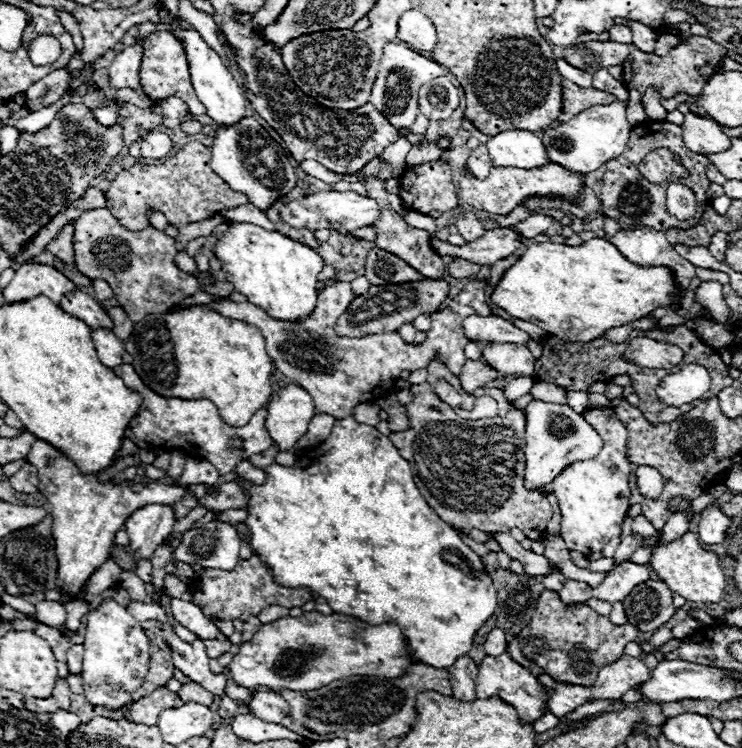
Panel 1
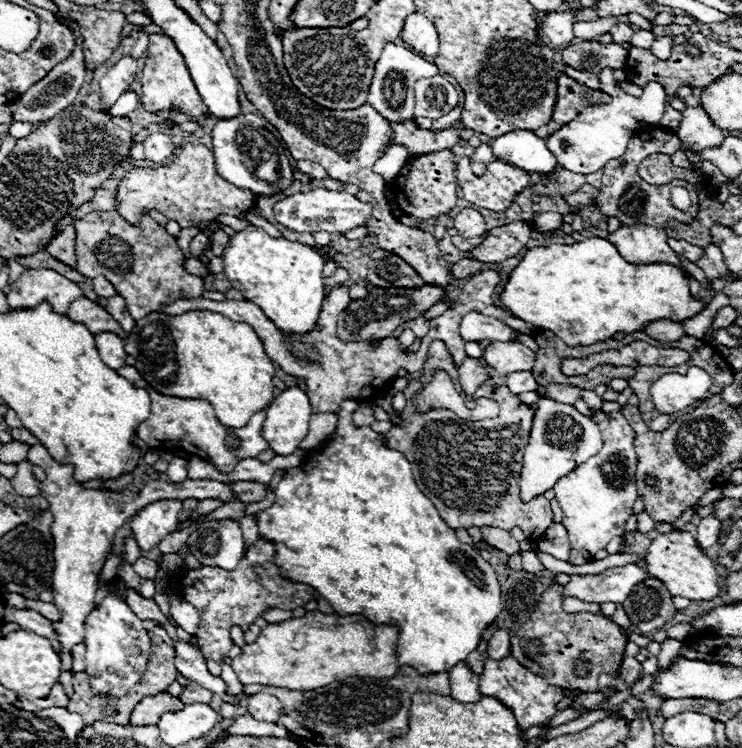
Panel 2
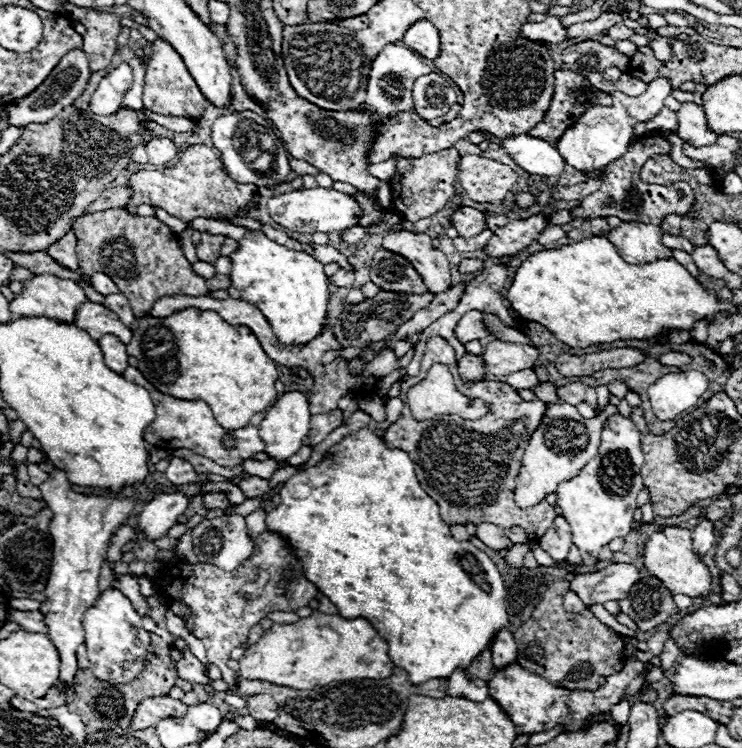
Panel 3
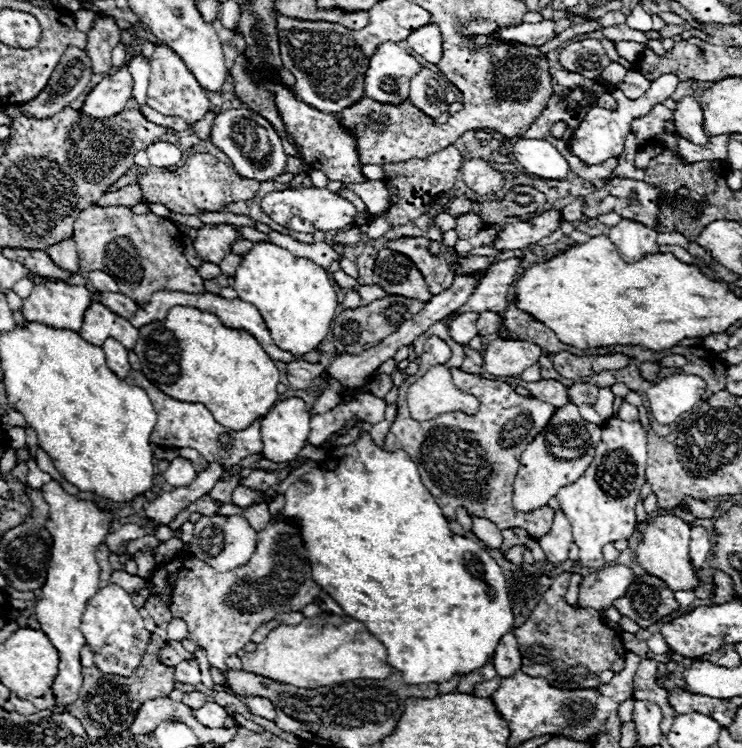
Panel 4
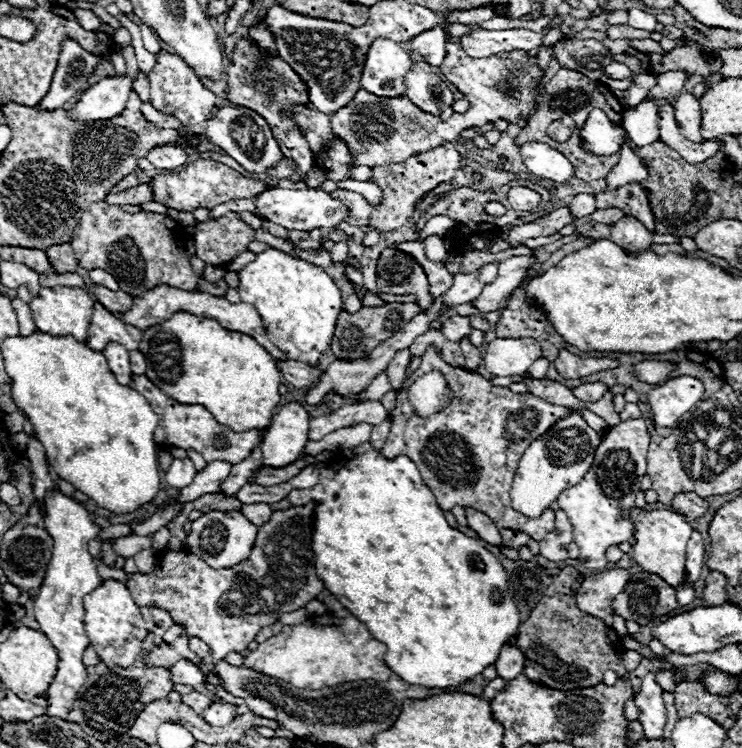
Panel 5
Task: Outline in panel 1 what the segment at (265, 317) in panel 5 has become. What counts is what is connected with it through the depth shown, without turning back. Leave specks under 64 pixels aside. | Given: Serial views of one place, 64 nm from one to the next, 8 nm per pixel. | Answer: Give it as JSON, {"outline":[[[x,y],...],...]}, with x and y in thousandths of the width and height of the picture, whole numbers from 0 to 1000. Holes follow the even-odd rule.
{"outline":[[[307,299],[307,307],[294,316],[288,342],[299,353],[299,364],[315,388],[334,396],[334,404],[356,412],[372,428],[402,428],[415,422],[429,401],[426,369],[437,350],[431,340],[372,307],[356,307],[342,299]]]}

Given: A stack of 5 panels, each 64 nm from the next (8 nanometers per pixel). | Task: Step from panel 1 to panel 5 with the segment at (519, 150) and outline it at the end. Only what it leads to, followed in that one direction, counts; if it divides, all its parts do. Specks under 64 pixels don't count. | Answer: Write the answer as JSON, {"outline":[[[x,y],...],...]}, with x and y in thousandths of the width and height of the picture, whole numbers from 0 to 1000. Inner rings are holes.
{"outline":[[[733,190],[704,193],[701,211],[706,222],[728,238],[747,243],[765,243],[774,235],[774,225],[765,217],[765,211]]]}

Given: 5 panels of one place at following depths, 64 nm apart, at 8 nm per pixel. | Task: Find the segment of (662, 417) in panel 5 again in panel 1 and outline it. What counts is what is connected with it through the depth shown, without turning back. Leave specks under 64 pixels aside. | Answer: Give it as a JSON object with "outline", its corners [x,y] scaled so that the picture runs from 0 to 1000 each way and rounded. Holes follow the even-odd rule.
{"outline":[[[925,487],[916,497],[900,500],[892,505],[884,527],[892,537],[916,543],[943,532],[957,519],[957,500],[943,487]]]}

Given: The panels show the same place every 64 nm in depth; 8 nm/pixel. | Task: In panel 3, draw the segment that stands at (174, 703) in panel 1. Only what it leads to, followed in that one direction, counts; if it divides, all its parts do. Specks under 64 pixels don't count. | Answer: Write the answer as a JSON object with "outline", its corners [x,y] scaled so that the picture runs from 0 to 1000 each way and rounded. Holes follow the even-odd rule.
{"outline":[[[208,930],[189,939],[189,947],[183,947],[175,973],[181,976],[202,973],[210,971],[213,963],[218,963],[221,957],[248,957],[251,949],[253,944],[245,941],[243,936],[235,936],[229,930]]]}

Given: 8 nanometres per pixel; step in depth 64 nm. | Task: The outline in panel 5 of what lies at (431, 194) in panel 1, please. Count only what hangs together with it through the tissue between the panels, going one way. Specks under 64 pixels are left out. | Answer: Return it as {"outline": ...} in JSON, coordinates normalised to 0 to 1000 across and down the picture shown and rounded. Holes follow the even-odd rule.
{"outline":[[[598,193],[593,198],[585,198],[580,203],[571,203],[566,209],[555,209],[544,217],[536,219],[523,219],[523,222],[507,222],[501,243],[507,243],[515,257],[518,267],[512,275],[501,281],[499,289],[499,305],[523,310],[544,302],[561,283],[561,270],[571,265],[580,254],[585,254],[593,243],[609,243],[615,235],[615,227],[620,225],[620,206],[612,198],[612,193]]]}

